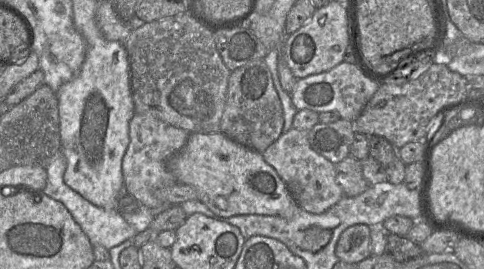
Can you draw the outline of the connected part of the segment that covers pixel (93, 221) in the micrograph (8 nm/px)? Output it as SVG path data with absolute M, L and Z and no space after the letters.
M62 152L49 163L45 170L47 173L47 182L42 192L46 196L50 196L64 204L89 238L92 246L101 245L109 250L125 240L133 239L137 234L135 228L124 219L122 213L116 208L105 209L98 207L65 184L63 176L66 170L66 160Z

